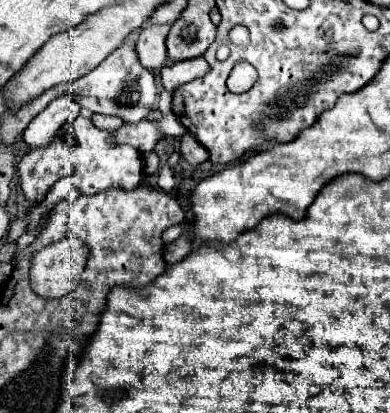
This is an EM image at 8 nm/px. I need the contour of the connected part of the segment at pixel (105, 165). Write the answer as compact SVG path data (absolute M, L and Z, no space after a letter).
M75 116L75 120L63 124L51 146L31 150L19 162L21 190L31 204L41 204L47 190L65 176L73 178L83 196L93 196L105 190L135 190L143 180L143 154L129 144L115 144L111 132L99 130L83 116Z

